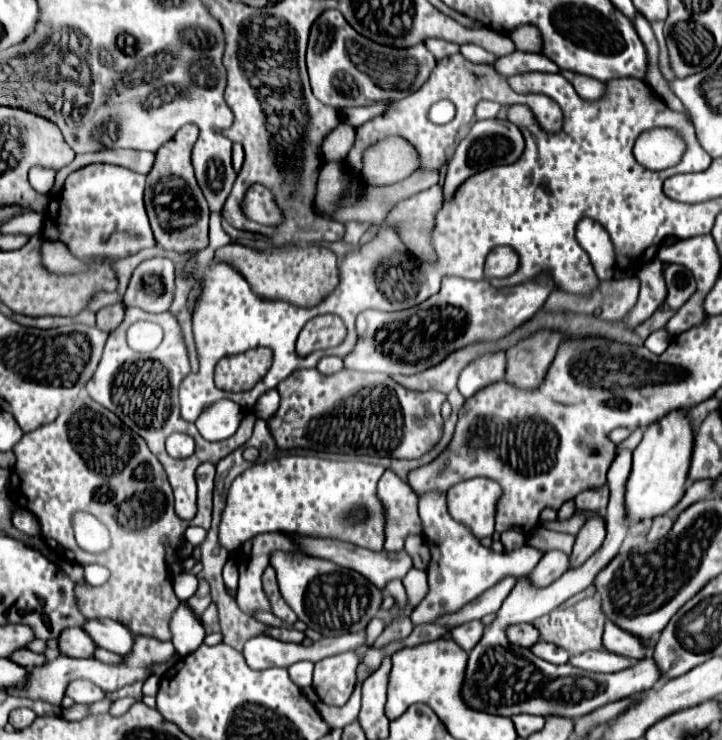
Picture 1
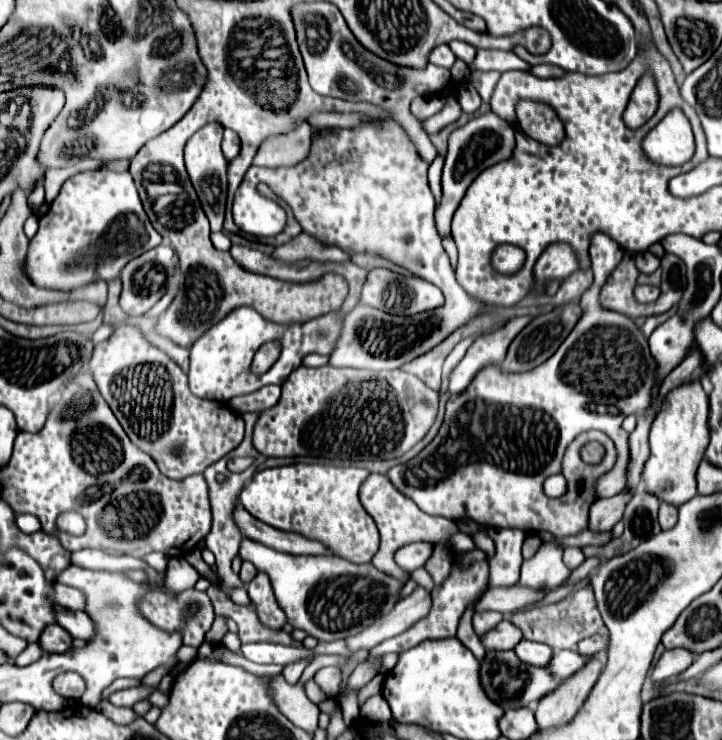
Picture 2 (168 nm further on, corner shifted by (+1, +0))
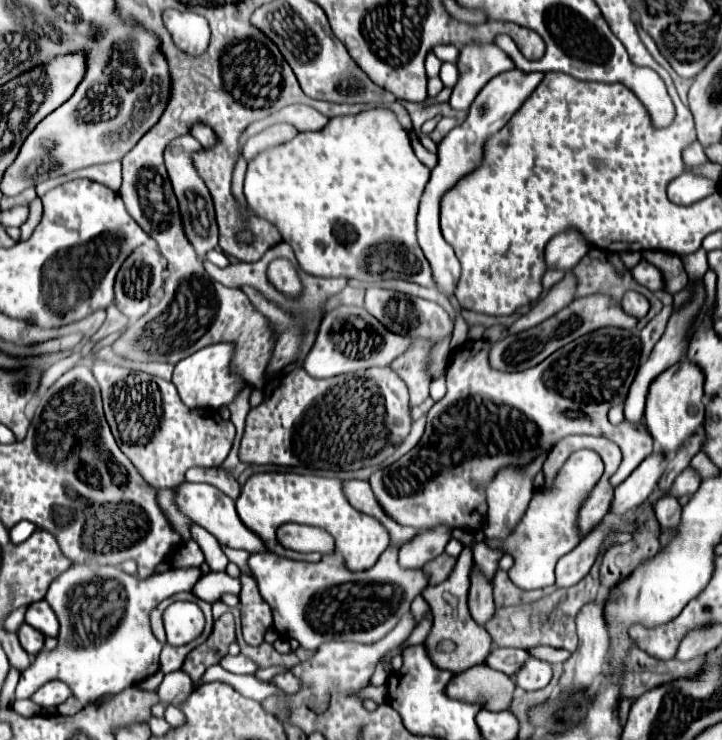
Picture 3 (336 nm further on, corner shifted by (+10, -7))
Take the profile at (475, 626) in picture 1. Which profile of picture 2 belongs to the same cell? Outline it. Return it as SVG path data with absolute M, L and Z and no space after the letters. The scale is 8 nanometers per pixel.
M480 612L480 614L474 614L472 626L474 626L476 636L482 638L482 636L484 636L486 632L490 632L490 628L494 628L500 620L502 620L502 614L500 614L500 612Z

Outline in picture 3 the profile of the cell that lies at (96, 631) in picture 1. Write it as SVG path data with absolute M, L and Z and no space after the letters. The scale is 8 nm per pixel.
M37 601L37 603L29 605L29 609L25 613L25 623L29 623L31 627L35 627L37 631L41 631L47 637L57 637L57 633L59 633L59 621L47 601Z

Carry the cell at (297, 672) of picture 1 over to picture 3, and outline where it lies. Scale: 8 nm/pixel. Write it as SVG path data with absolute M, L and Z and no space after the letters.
M175 671L175 673L165 675L157 693L163 705L181 705L193 693L193 683L189 675L183 675L183 671Z

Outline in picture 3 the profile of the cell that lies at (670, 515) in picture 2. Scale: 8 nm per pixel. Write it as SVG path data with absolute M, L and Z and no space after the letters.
M659 497L653 503L653 511L661 527L677 527L681 523L681 505L677 497Z

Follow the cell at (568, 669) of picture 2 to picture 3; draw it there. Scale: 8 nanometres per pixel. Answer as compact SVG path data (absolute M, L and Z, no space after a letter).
M529 657L525 661L525 667L521 667L521 671L515 673L515 683L525 691L535 691L535 689L543 689L551 681L551 677L553 671L549 663Z

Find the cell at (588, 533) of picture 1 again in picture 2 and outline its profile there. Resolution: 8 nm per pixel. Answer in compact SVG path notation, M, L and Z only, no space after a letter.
M620 492L618 496L612 496L610 500L596 500L590 506L590 516L588 516L588 530L590 532L610 532L616 522L620 522L624 514L624 506L630 500L628 492Z

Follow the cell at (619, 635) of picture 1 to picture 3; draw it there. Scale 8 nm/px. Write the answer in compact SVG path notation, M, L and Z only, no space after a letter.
M531 647L527 653L537 657L537 659L543 659L543 661L547 661L551 665L553 663L563 663L569 657L569 653L565 653L561 649L553 649L553 647Z

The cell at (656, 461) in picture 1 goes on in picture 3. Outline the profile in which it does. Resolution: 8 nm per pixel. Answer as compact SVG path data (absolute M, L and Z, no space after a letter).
M683 357L651 381L645 405L645 423L651 437L655 439L655 447L669 455L671 451L677 451L677 447L681 447L681 443L685 443L685 439L689 439L689 435L693 435L703 425L703 419L703 373L693 361Z

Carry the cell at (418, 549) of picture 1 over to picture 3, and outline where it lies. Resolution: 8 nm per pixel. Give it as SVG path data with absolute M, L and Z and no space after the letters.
M419 595L419 597L413 601L413 605L411 605L411 613L413 613L415 623L419 623L419 621L429 613L429 603Z

